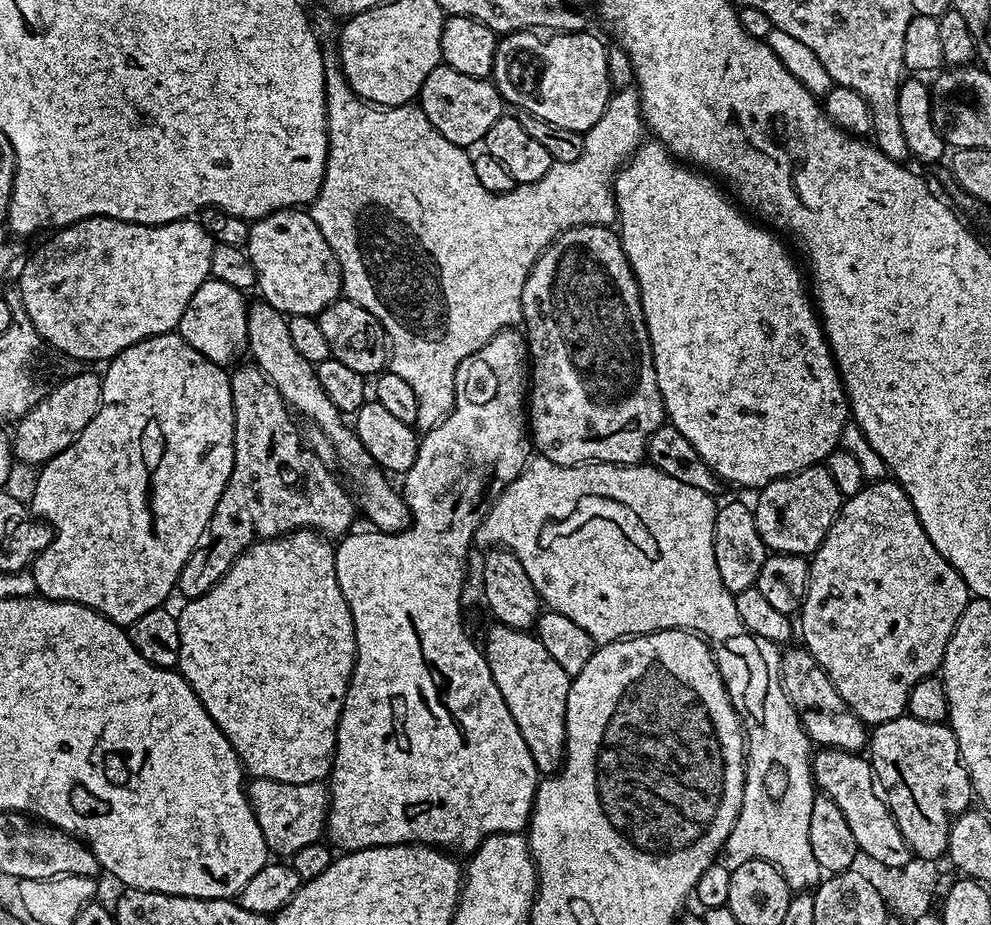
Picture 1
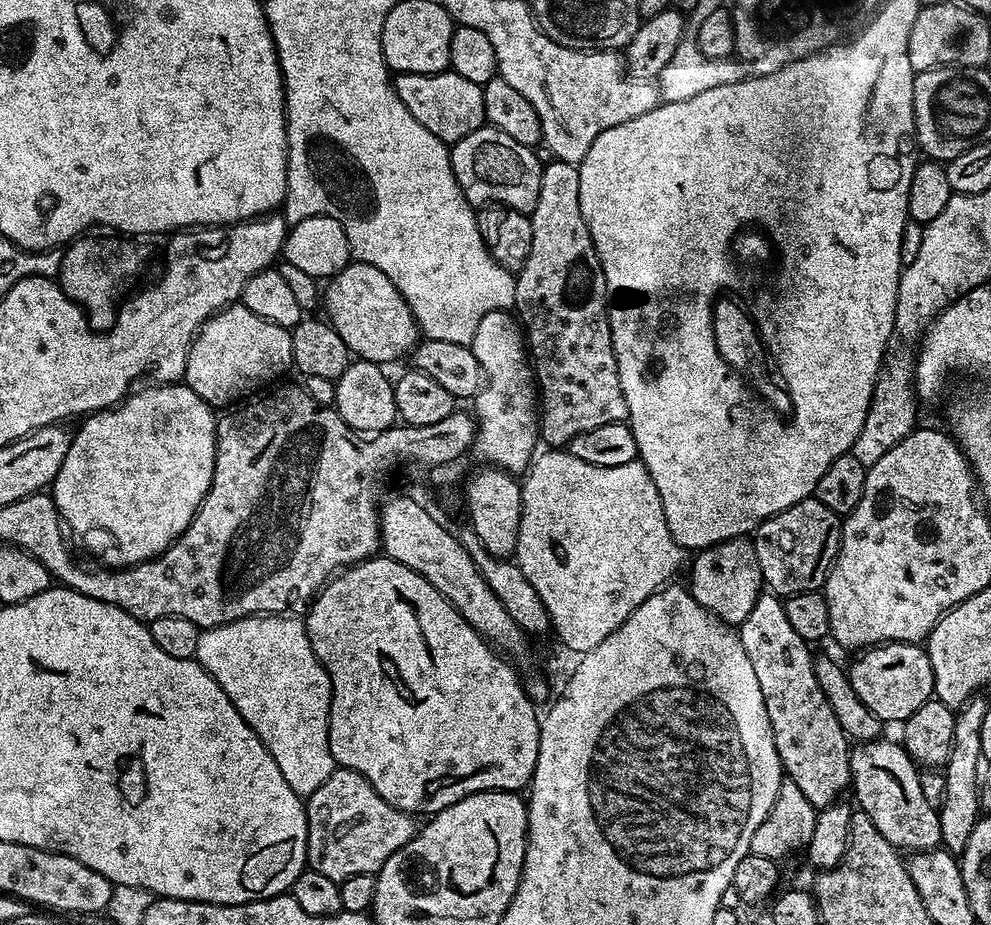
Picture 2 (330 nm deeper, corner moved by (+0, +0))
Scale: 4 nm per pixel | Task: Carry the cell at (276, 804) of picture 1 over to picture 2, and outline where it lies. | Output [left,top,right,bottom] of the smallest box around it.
[306,767,418,881]

